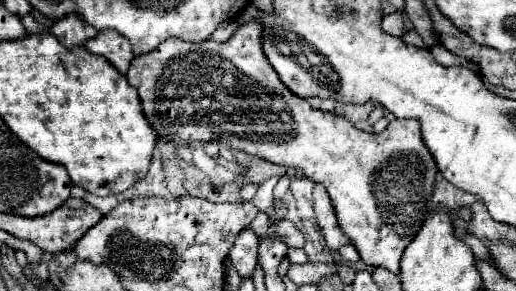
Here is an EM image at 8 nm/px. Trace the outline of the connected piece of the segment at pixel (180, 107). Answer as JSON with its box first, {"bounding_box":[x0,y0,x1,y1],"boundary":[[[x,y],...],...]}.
{"bounding_box":[127,21,437,275],"boundary":[[[251,21],[247,25],[241,25],[233,37],[225,43],[217,43],[213,39],[207,39],[203,43],[185,43],[181,39],[169,39],[169,41],[163,41],[153,53],[145,53],[145,55],[139,55],[131,61],[131,67],[129,67],[129,73],[127,73],[127,81],[131,87],[135,87],[139,91],[139,97],[141,97],[141,103],[143,103],[143,111],[147,115],[147,121],[151,125],[167,125],[167,137],[175,137],[175,143],[177,145],[203,145],[205,141],[223,141],[227,145],[231,145],[233,149],[237,151],[245,151],[249,155],[255,155],[259,159],[267,159],[271,163],[277,163],[277,165],[287,165],[287,167],[293,167],[293,169],[299,169],[303,171],[305,177],[309,177],[311,181],[315,183],[321,183],[325,185],[325,189],[329,191],[331,195],[331,201],[335,205],[335,211],[337,211],[337,219],[339,219],[339,225],[343,229],[343,233],[351,239],[351,243],[357,247],[361,259],[367,263],[367,265],[381,265],[385,269],[389,269],[391,273],[399,275],[399,259],[405,251],[405,247],[413,241],[413,237],[417,235],[417,231],[421,229],[423,221],[425,221],[425,215],[431,211],[431,195],[433,195],[433,181],[435,181],[435,175],[437,175],[437,167],[435,167],[435,161],[433,157],[427,153],[429,149],[423,145],[423,139],[421,139],[421,129],[419,129],[419,121],[415,119],[393,119],[389,123],[389,127],[381,133],[381,135],[375,135],[375,133],[365,133],[365,131],[359,131],[355,129],[353,125],[349,125],[349,121],[345,117],[337,117],[333,113],[323,113],[319,109],[313,109],[309,105],[307,99],[301,99],[297,95],[293,95],[283,83],[281,79],[277,77],[277,73],[273,71],[273,67],[269,65],[269,61],[265,59],[263,55],[263,49],[261,49],[261,23],[257,21]]]}

